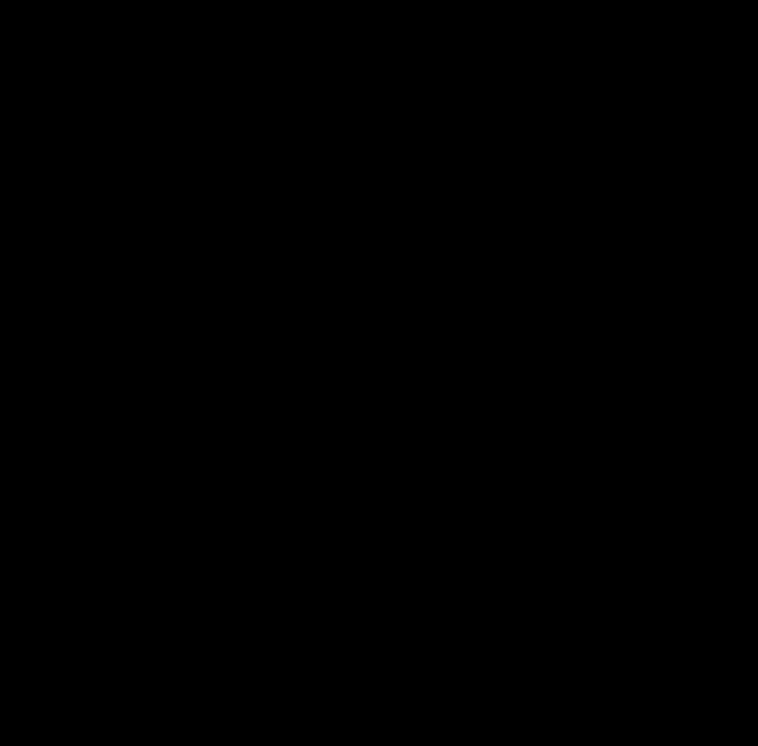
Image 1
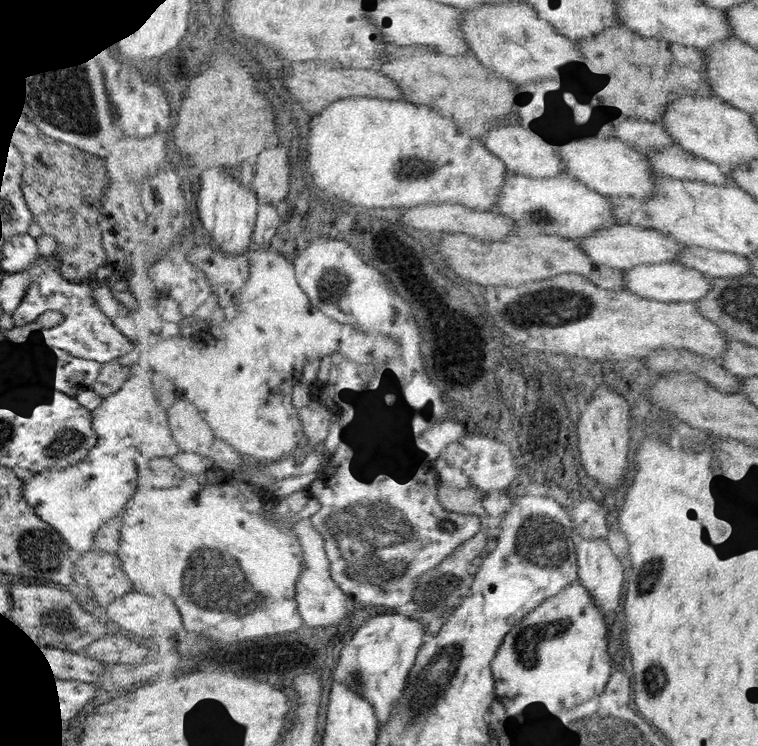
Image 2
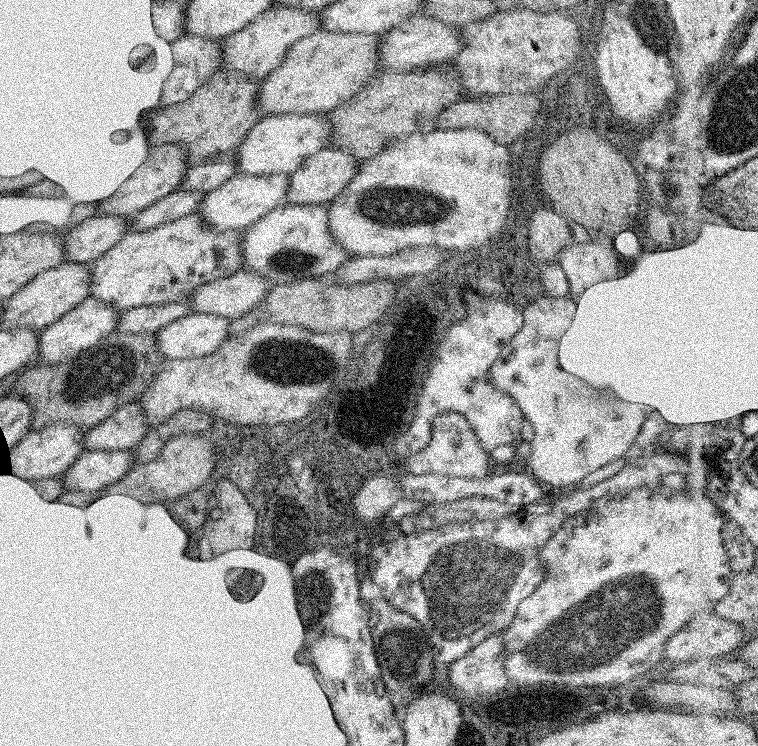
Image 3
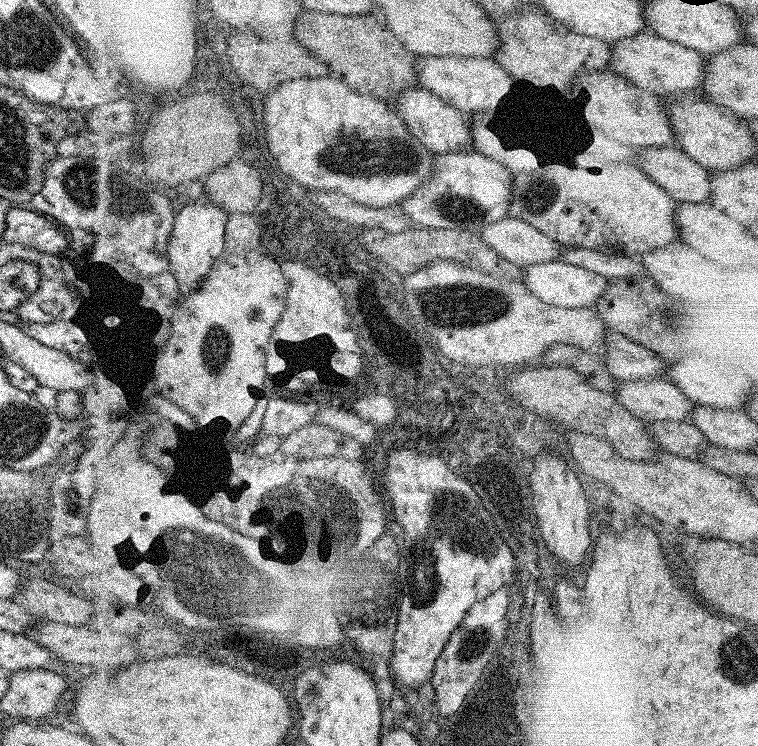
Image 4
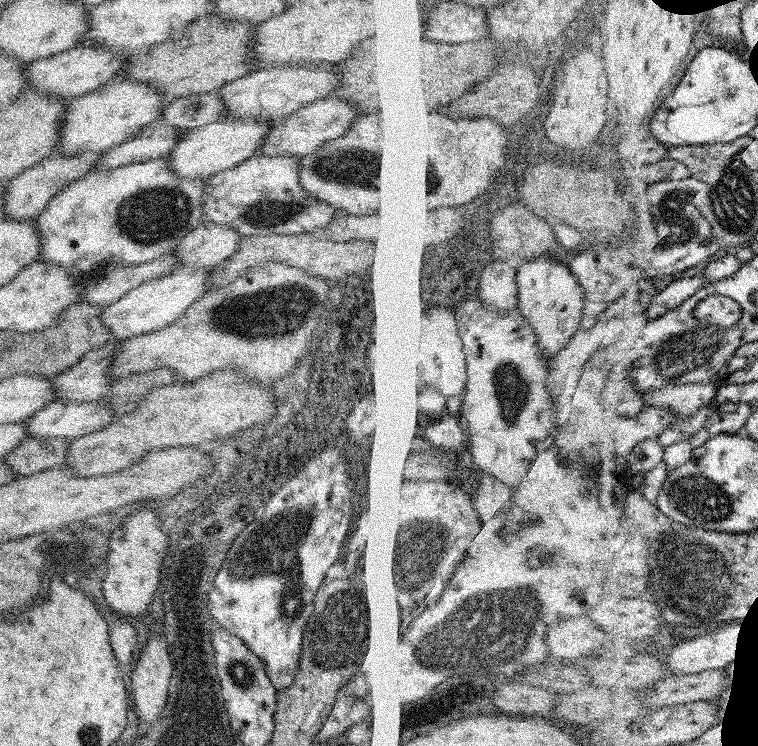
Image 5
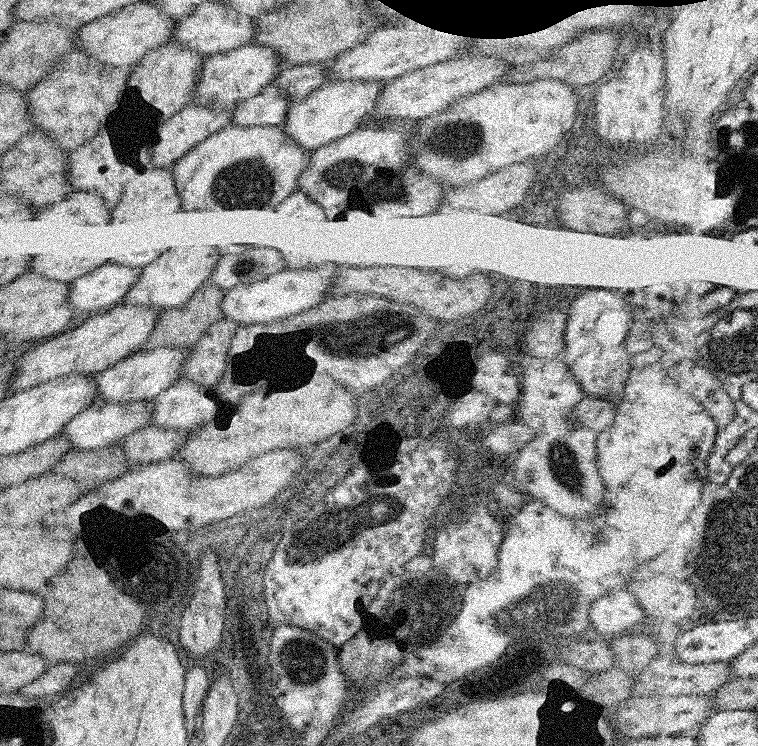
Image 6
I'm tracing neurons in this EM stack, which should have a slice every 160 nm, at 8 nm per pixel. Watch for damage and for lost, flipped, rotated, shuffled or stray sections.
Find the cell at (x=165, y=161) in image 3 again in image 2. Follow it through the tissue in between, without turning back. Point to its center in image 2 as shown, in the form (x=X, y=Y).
(x=710, y=127)

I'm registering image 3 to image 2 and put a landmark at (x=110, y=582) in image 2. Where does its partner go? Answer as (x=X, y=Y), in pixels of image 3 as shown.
(x=752, y=601)

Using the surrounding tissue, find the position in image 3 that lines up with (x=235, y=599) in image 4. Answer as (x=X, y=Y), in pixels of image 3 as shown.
(x=552, y=656)

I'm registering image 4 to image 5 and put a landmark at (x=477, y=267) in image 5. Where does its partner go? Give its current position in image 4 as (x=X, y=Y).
(x=260, y=236)

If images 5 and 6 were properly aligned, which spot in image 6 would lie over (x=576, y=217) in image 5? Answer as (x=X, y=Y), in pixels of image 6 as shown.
(x=629, y=183)

